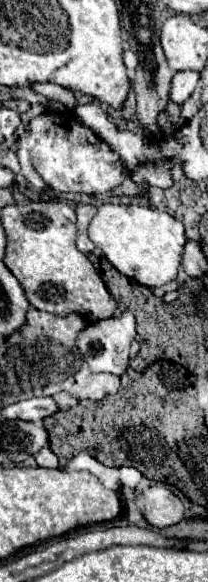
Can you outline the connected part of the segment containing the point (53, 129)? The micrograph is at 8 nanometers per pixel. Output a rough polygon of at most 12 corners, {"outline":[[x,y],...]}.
{"outline":[[72,111],[42,113],[18,145],[56,193],[124,181],[118,153]]}

